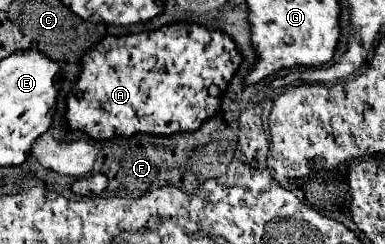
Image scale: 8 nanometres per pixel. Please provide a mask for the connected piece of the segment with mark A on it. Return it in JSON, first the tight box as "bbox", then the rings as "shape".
{"bbox":[68,23,242,141],"shape":[[[172,23],[156,31],[106,37],[98,47],[94,47],[94,51],[90,51],[90,55],[86,55],[80,83],[76,83],[74,93],[68,95],[68,125],[70,129],[86,131],[96,141],[120,135],[130,137],[134,133],[172,135],[198,131],[206,119],[220,111],[222,95],[226,93],[234,73],[240,69],[240,63],[242,53],[230,35],[198,23]]]}

